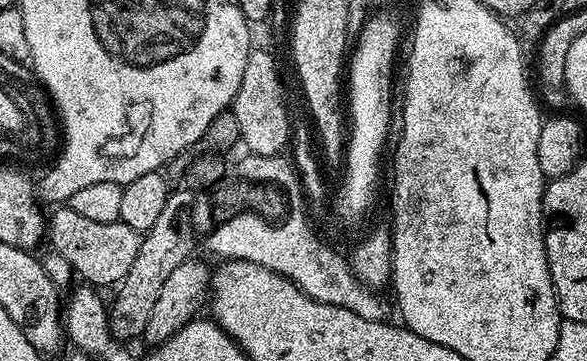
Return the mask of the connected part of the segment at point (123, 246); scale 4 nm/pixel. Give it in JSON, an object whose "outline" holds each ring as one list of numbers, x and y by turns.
{"outline":[[59,207,50,214,49,224,45,233,51,237,51,245,59,252,63,261,71,264,75,273,84,277,86,284,91,287,99,285,118,286,125,279,129,266,133,259,137,259,141,235,133,227,129,227,124,221,118,220,113,223,97,223,93,219,85,219,85,215,77,215,69,207]]}

